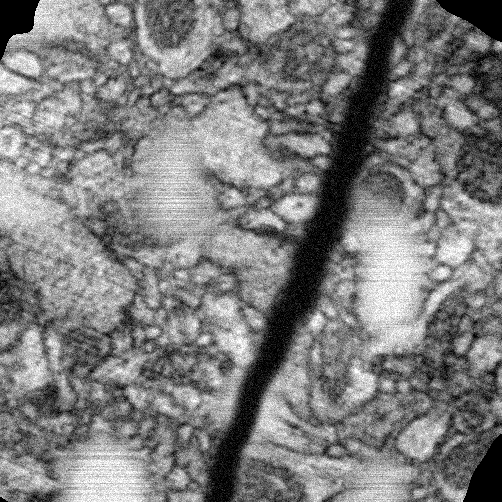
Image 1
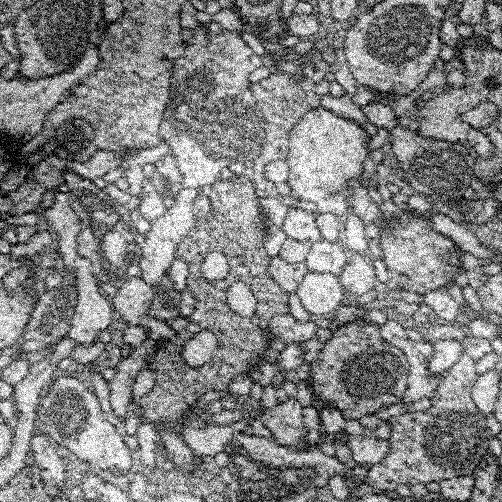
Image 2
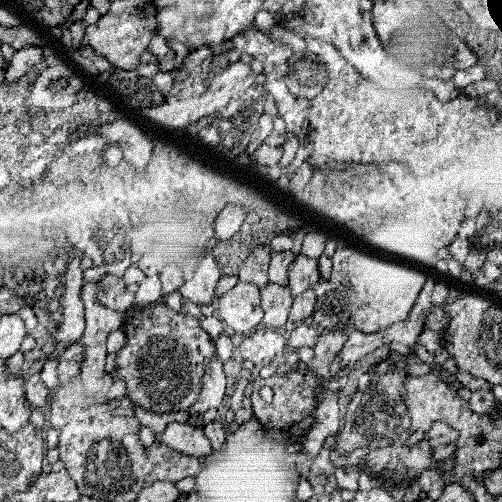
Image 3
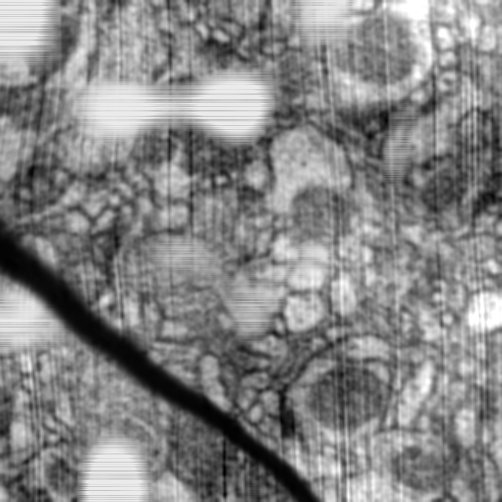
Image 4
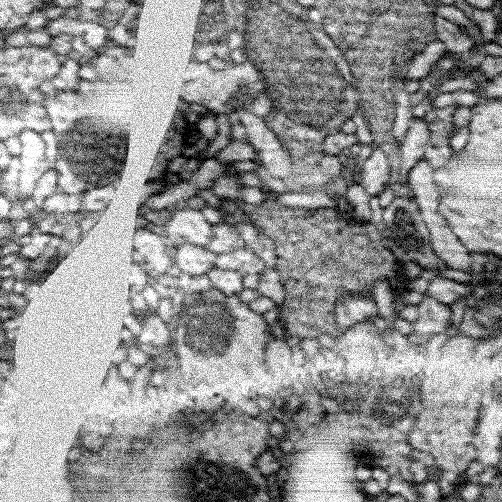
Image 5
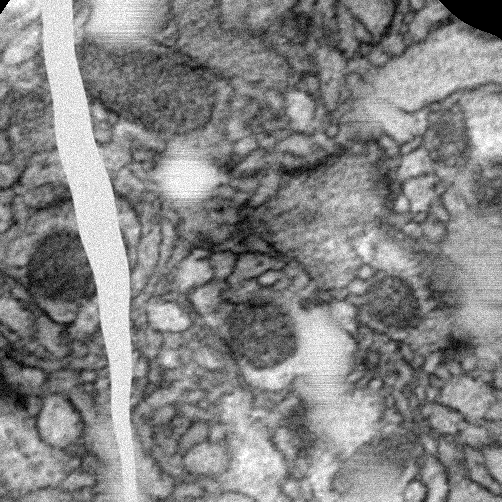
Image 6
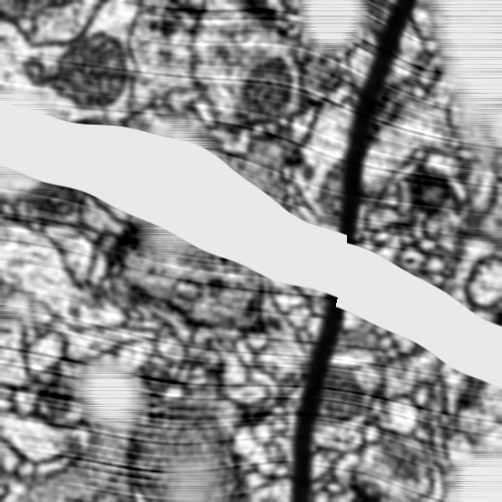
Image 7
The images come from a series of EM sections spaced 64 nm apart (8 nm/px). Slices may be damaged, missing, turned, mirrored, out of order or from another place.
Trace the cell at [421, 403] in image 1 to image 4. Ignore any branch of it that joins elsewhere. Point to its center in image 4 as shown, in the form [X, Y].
[222, 501]

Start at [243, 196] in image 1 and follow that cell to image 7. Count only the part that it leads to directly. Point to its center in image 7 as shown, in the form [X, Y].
[300, 128]

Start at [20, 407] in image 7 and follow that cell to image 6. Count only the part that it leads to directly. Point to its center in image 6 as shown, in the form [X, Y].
[324, 30]

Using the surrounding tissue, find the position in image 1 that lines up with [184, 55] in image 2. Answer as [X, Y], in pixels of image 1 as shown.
[68, 208]

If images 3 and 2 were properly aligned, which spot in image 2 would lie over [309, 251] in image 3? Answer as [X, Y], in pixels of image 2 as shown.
[281, 222]

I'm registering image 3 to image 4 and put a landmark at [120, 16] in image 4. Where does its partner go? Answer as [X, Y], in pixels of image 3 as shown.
[453, 110]

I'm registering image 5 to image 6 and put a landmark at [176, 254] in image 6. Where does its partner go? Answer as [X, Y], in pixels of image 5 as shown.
[192, 201]

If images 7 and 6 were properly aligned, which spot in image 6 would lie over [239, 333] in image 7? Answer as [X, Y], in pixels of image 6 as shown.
[251, 203]

